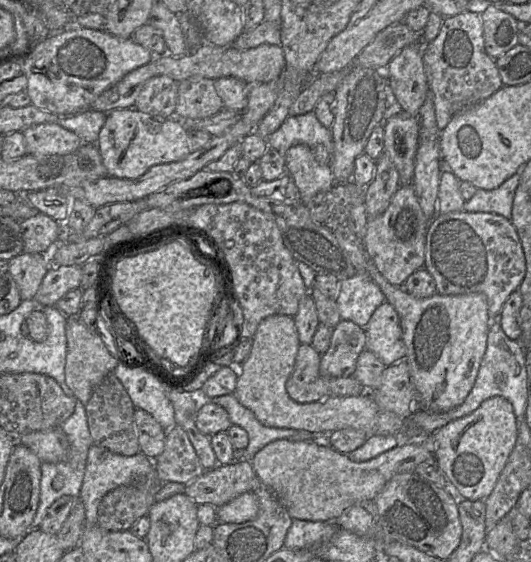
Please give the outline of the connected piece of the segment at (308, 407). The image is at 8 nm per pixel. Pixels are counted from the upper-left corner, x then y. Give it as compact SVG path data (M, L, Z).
M271 315L260 322L252 339L248 358L238 369L234 395L251 410L260 423L267 427L306 430L311 433L331 433L352 428L363 430L368 437L374 435L399 435L405 419L393 412L381 410L370 391L357 396L329 397L310 403L298 403L286 390L296 360L300 341L294 317Z

